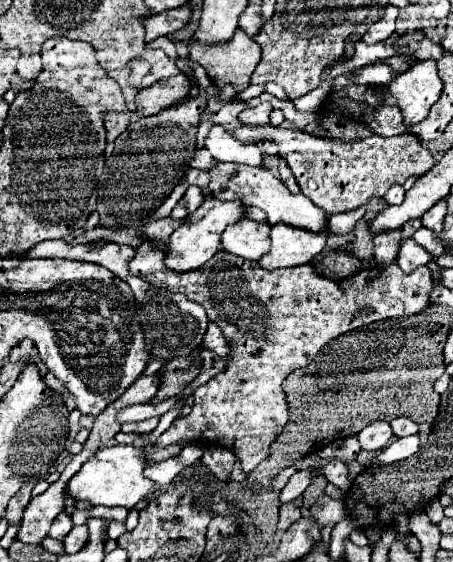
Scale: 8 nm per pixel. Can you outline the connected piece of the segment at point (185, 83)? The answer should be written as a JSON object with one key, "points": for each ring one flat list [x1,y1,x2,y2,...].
{"points":[[183,73,169,79,161,79,137,93,137,113,141,117,155,115,161,109,183,99,189,91,191,91,191,81]]}

